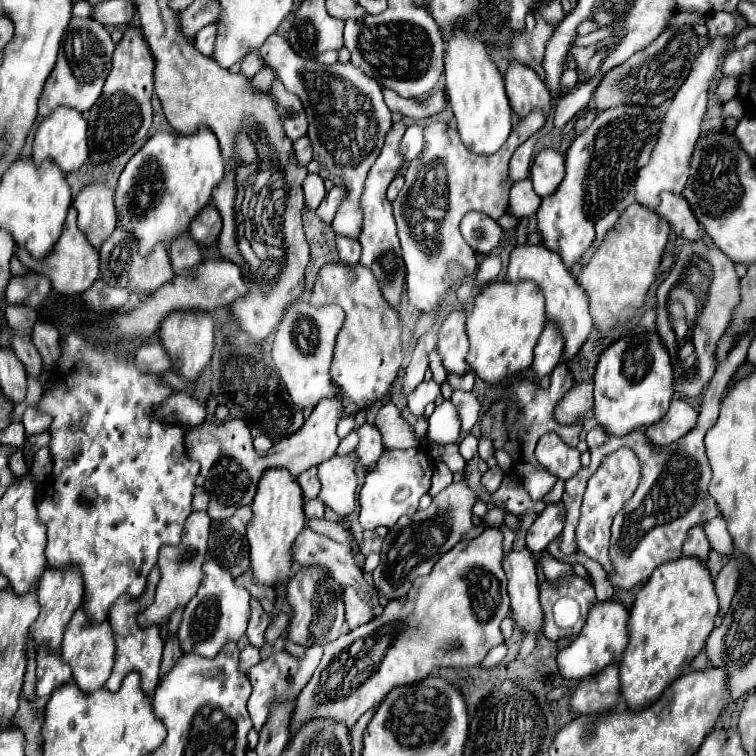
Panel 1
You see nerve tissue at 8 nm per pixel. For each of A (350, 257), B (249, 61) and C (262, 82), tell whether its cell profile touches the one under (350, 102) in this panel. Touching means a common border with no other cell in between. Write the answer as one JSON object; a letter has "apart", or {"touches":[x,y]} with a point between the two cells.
{"A":{"touches":[347,235]},"B":{"touches":[260,58]},"C":{"touches":[271,70]}}

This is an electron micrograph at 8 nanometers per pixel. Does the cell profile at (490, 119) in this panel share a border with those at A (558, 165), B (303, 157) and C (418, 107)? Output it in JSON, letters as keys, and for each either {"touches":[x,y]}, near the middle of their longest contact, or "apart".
{"A":"apart","B":"apart","C":{"touches":[446,97]}}

